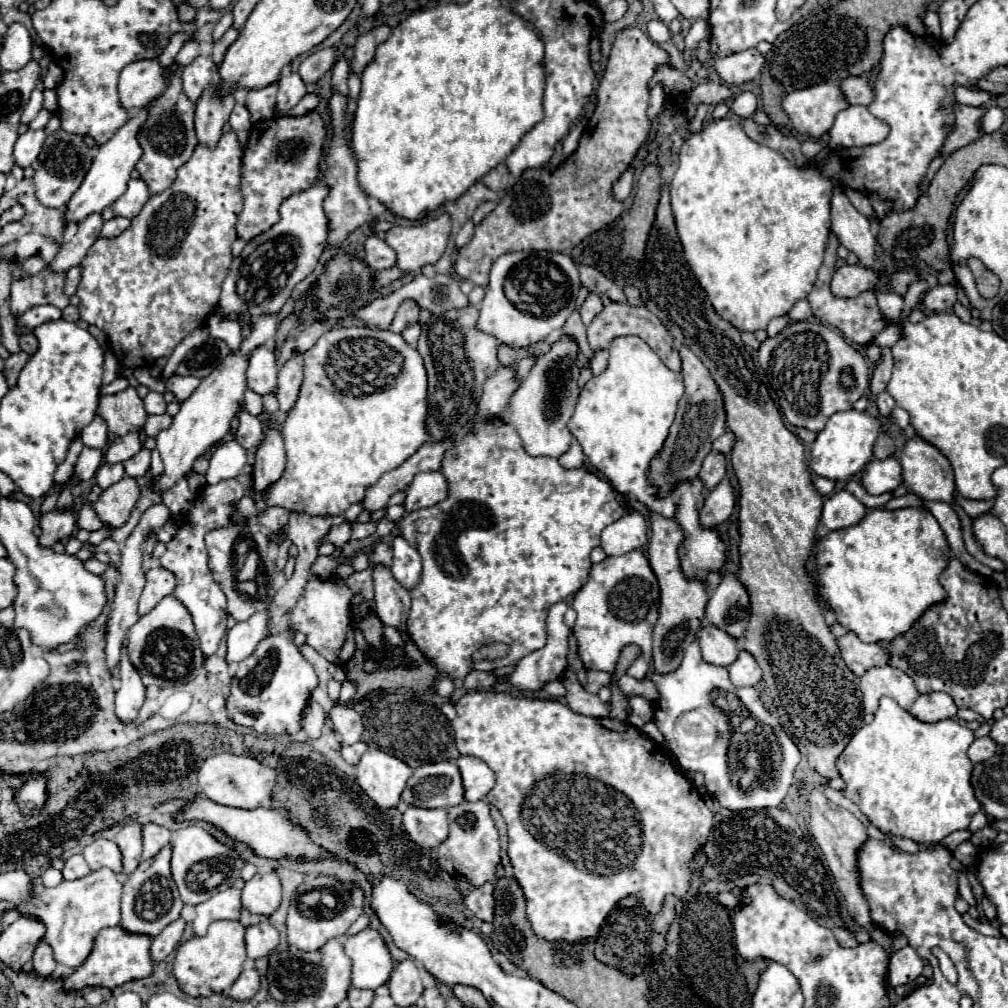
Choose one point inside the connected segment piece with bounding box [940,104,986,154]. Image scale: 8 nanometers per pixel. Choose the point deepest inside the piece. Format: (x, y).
(967, 129)

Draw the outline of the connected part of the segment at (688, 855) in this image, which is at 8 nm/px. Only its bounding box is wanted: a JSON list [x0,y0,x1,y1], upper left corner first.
[452,692,714,942]

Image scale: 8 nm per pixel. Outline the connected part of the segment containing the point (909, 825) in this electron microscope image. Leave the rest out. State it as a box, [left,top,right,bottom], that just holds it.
[836,696,980,844]

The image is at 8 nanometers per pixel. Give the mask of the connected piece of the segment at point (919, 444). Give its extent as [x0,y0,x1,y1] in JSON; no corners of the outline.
[900,436,954,502]

